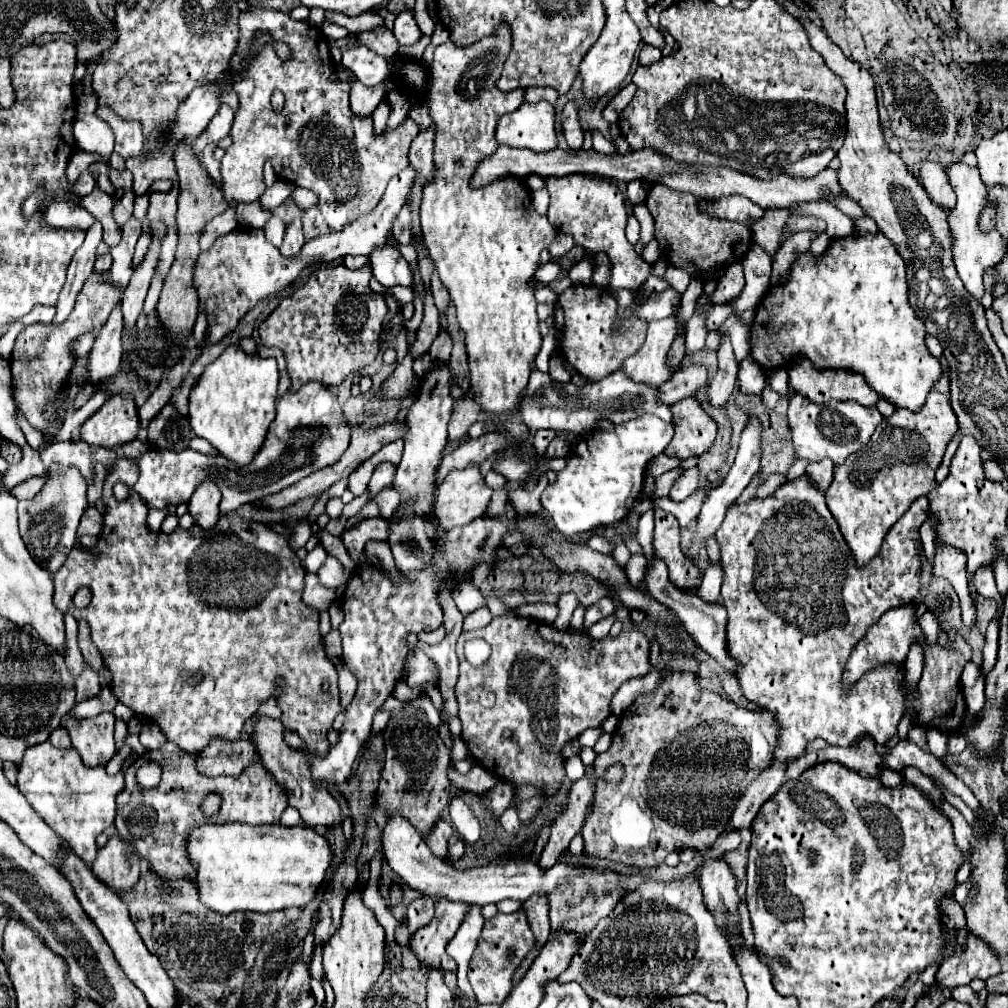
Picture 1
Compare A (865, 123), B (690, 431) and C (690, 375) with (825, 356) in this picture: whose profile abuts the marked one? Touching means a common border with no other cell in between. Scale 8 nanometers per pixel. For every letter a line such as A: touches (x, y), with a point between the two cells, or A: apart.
A: touches (906, 279)
B: apart
C: apart

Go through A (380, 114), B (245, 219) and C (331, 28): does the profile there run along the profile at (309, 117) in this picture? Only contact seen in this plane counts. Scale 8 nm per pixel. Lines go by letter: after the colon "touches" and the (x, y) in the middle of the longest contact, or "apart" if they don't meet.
A: touches (374, 127)
B: touches (247, 202)
C: touches (323, 32)

